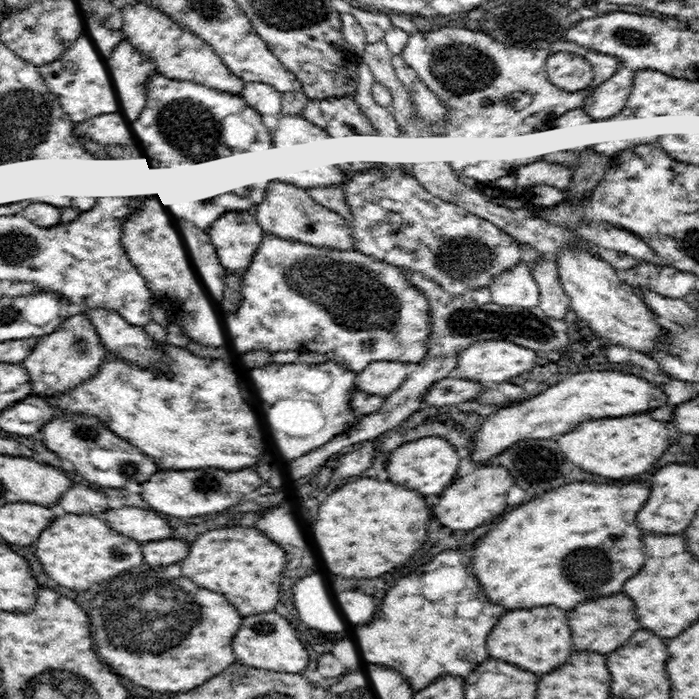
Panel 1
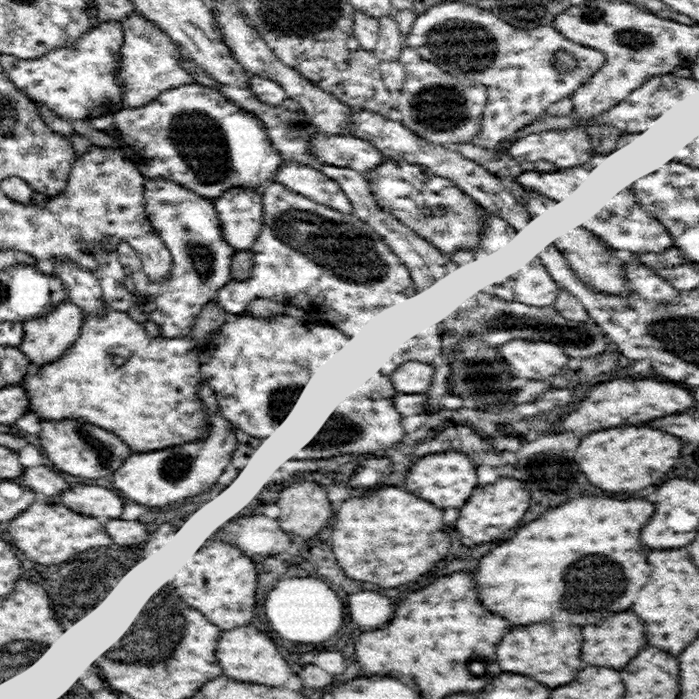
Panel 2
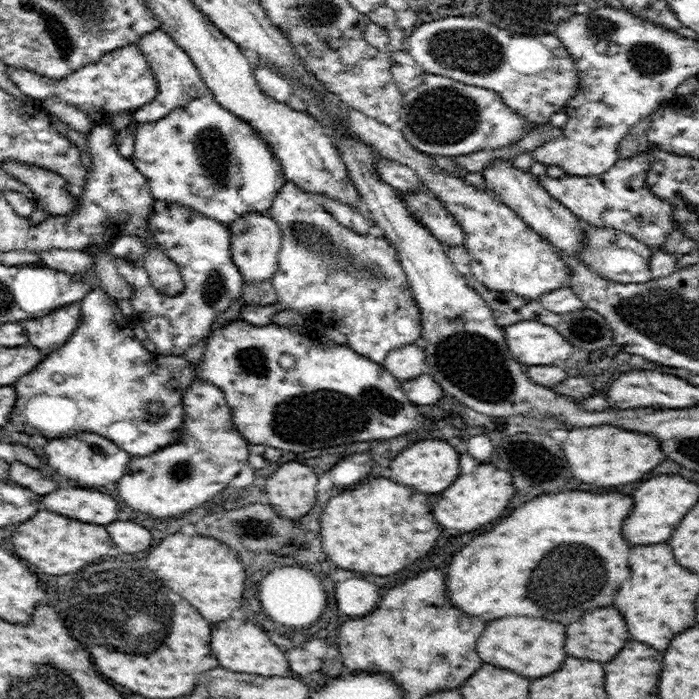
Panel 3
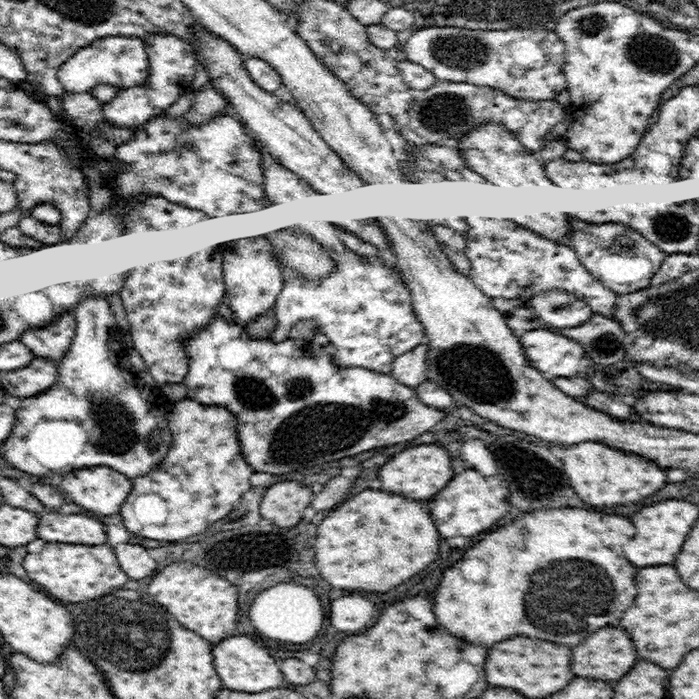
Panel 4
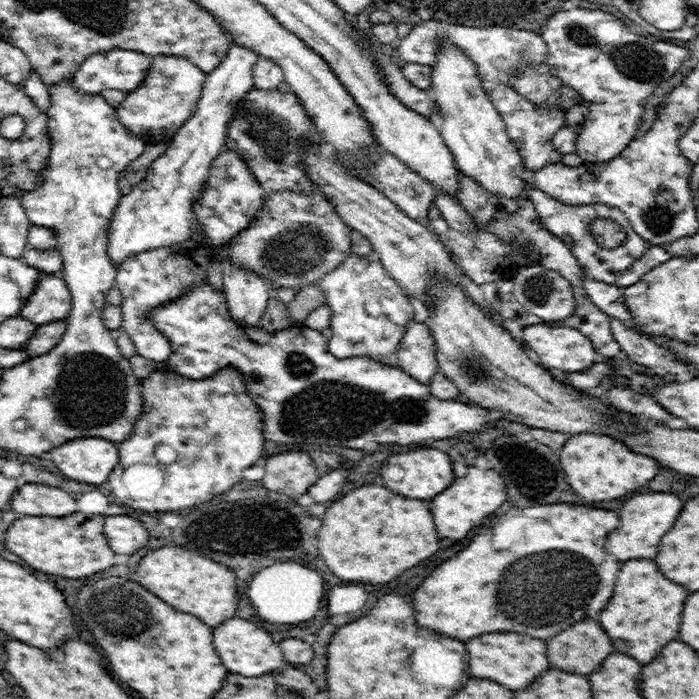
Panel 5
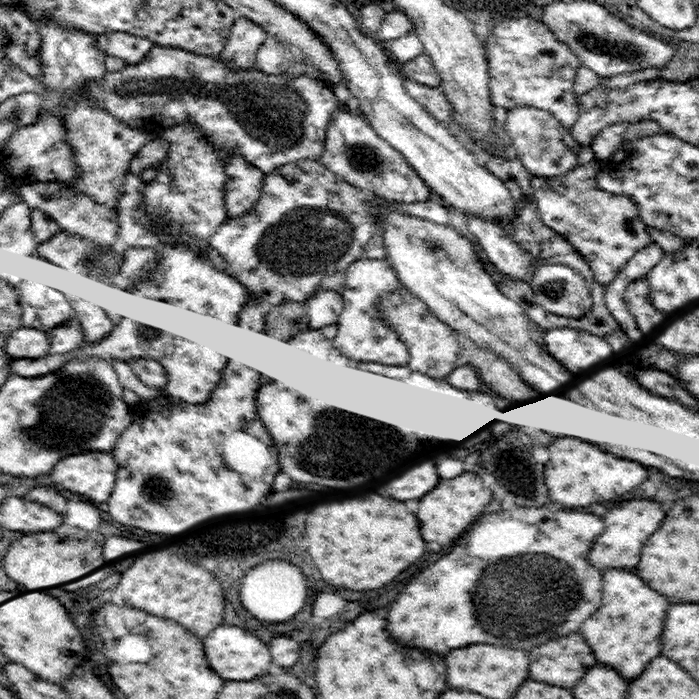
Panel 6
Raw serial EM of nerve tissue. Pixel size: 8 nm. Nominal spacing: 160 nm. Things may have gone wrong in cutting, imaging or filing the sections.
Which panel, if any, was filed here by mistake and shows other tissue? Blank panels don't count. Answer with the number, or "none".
none

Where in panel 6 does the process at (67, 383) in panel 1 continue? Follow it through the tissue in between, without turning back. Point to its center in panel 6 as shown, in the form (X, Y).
(43, 308)

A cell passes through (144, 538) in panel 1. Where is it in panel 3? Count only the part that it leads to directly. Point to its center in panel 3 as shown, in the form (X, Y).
(86, 506)

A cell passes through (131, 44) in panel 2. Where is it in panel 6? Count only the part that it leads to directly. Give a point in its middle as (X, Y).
(271, 121)

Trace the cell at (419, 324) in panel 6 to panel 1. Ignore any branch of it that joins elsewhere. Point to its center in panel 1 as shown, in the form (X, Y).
(384, 379)

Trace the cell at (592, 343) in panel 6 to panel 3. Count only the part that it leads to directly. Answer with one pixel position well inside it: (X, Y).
(532, 343)

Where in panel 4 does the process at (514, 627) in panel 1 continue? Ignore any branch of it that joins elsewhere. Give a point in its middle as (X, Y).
(536, 669)

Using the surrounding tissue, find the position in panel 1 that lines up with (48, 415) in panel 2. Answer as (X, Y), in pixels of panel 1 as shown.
(56, 426)

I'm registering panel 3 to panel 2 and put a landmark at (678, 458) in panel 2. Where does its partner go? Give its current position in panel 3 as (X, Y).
(669, 447)

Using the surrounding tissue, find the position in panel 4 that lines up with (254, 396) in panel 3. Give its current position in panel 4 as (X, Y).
(251, 423)

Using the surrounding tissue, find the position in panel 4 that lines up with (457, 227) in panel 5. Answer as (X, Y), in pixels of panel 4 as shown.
(470, 246)

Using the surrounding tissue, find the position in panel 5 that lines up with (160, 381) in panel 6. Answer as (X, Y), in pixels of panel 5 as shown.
(158, 359)

